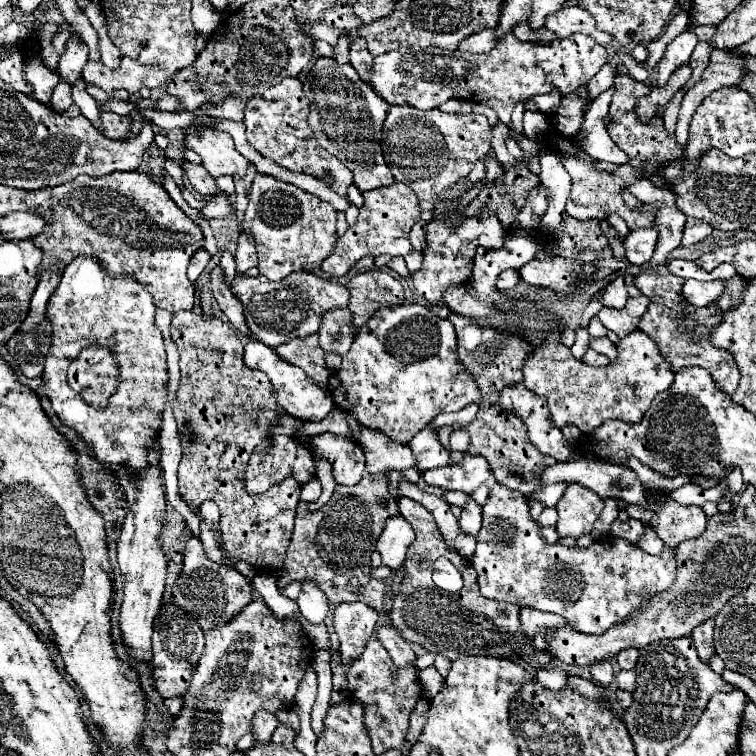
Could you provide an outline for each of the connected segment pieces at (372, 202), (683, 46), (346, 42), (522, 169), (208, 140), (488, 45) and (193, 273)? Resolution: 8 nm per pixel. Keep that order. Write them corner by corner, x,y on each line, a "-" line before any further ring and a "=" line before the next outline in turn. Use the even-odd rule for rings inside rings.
391,184
385,188
369,190
363,194
365,206
359,210
357,222
337,240
335,252
323,262
321,270
327,276
343,276
351,270
351,266
363,258
363,256
379,256
379,254
391,254
391,256
405,256
413,250
409,242
409,232
413,224
421,218
419,198
407,184
=
685,30
683,34
679,34
665,50
661,62
657,64
657,86
665,86
669,76
683,64
689,64
691,52
697,44
697,36
689,30
=
341,34
339,36
339,42
333,46
333,58
341,64
345,64
345,62
349,62
349,48
351,48
351,40
349,40
349,36
345,36
345,34
=
500,123
493,130
491,146
495,152
497,160
501,163
505,174
502,178
498,179
497,182
487,184
487,186
485,186
485,188
479,192
479,196
477,196
477,198
475,198
475,200
473,200
473,202
471,202
471,204
465,208
465,212
463,212
463,214
465,214
467,218
469,218
469,216
477,216
477,214
481,212
481,206
487,206
489,214
495,214
495,216
499,218
499,222
503,224
503,230
505,230
507,234
511,234
511,224
513,224
513,220
515,220
515,214
517,214
517,212
524,207
530,191
539,185
540,179
538,175
533,174
527,168
524,162
516,159
510,153
508,153
505,145
508,138
508,126
-
509,206
513,206
513,210
511,210
-
515,206
517,206
517,208
515,208
=
205,128
201,136
185,136
185,146
197,152
205,170
213,176
245,176
249,162
235,150
233,138
215,128
=
483,30
483,32
479,32
479,34
473,34
473,36
465,38
465,40
459,44
457,50
461,50
461,52
483,54
483,52
489,52
489,50
493,50
493,48
495,48
493,40
491,40
491,38
487,36
487,32
=
201,250
201,252
197,252
193,258
191,258
191,264
189,264
189,268
187,268
187,278
191,280
191,282
195,282
197,278
199,278
199,274
205,270
205,266
209,264
209,254
205,252
205,250

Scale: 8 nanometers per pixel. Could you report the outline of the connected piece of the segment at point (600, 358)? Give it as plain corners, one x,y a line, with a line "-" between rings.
593,348
587,350
587,354
583,356
583,360
585,360
585,364
589,364
589,366
605,366
605,364
609,364
609,360
607,360
603,354
597,354

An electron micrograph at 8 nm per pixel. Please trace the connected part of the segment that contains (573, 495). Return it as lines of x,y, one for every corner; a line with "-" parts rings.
569,484
555,508
559,512
557,532
561,536
579,538
591,532
593,522
599,518
603,510
603,498
591,492
589,488

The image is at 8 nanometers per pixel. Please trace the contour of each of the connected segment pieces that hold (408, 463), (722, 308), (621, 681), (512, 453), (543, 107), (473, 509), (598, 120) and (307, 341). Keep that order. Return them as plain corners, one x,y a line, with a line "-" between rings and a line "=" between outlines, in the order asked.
365,430
365,436
357,440
367,456
369,472
389,472
389,470
405,470
417,466
417,460
409,446
399,446
385,438
385,434
377,430
=
659,266
657,270
645,270
645,272
639,272
635,276
635,286
651,300
651,304
647,306
645,314
641,316
641,322
637,324
637,328
641,332
645,332
657,346
659,346
659,352
663,354
663,358
671,364
671,370
677,372
685,366
701,366
705,370
709,370
709,374
713,376
713,382
715,382
715,388
725,392
725,394
733,394
737,390
737,384
739,384
739,370
737,370
737,364
733,360
733,354
727,352
727,350
721,350
721,348
715,348
709,340
711,332
715,326
721,324
723,320
723,312
727,312
729,308
737,306
741,300
743,300
743,292
745,288
749,286
751,280
735,274
733,278
725,280
725,290
723,294
715,300
717,304
717,314
711,316
707,306
703,308
697,308
693,304
689,304
685,298
683,298
683,284
685,284
685,278
679,278
675,274
669,272
667,266
=
621,670
621,672
617,674
617,688
633,692
633,690
635,690
635,672
633,672
633,670
631,670
631,672
=
487,384
487,396
483,396
483,400
479,404
477,418
471,424
461,426
461,428
465,432
469,432
469,436
471,436
471,446
467,448
465,454
481,455
486,458
498,483
517,490
527,497
535,490
539,491
543,488
543,484
539,482
539,476
543,474
545,468
553,466
555,460
551,456
541,454
529,442
525,422
517,414
501,408
499,394
497,394
497,390
493,390
493,384
=
553,90
551,94
535,96
533,100
537,102
537,106
539,106
539,110
541,110
541,112
545,112
545,114
551,114
551,112
557,112
557,108
559,108
559,102
561,102
561,96
559,96
559,92
557,92
557,90
=
469,500
463,506
461,518
459,518
459,526
467,532
467,534
477,534
479,526
481,526
481,506
475,500
=
613,88
599,94
599,98
595,98
591,108
587,110
585,122
579,130
579,134
583,136
579,140
579,144
595,160
605,160
605,162
613,162
613,164
627,164
629,162
627,154
615,146
615,142
609,138
609,134
605,130
605,122
603,122
603,118
609,112
611,96
613,96
=
311,334
305,338
293,338
273,350
281,360
285,360
293,366
299,366
309,378
315,380
317,386
321,386
321,388
327,386
329,370
325,366
325,354
321,352
317,334

